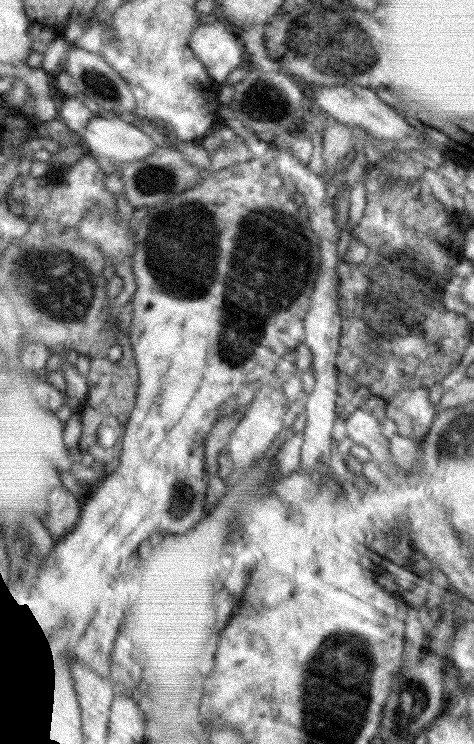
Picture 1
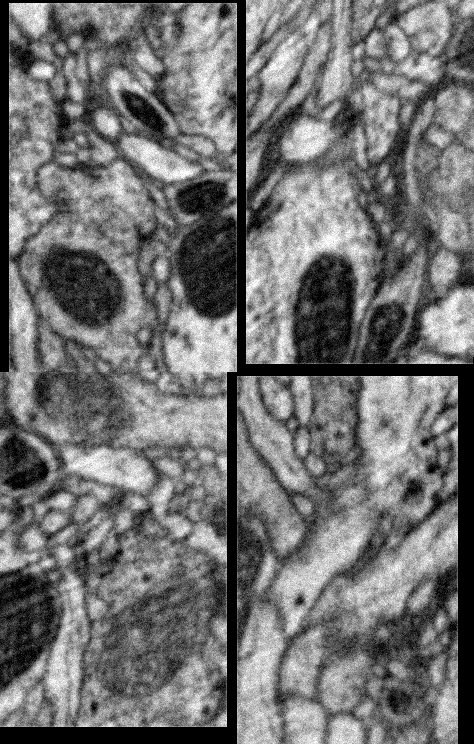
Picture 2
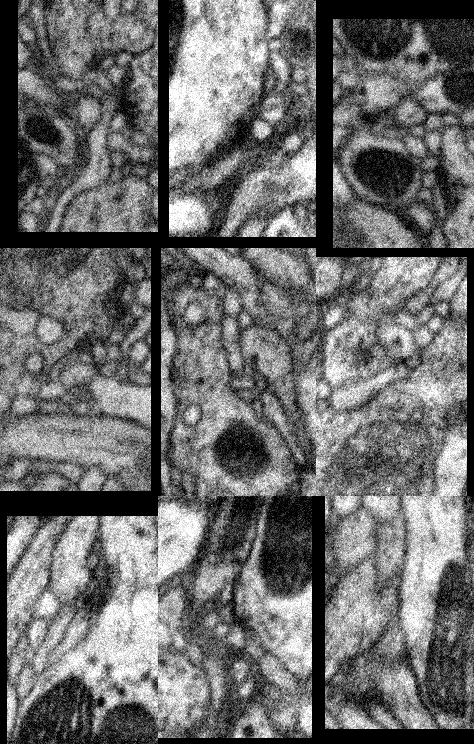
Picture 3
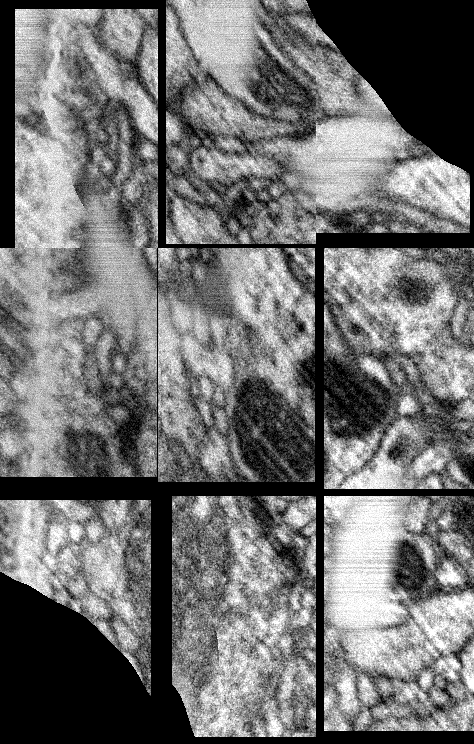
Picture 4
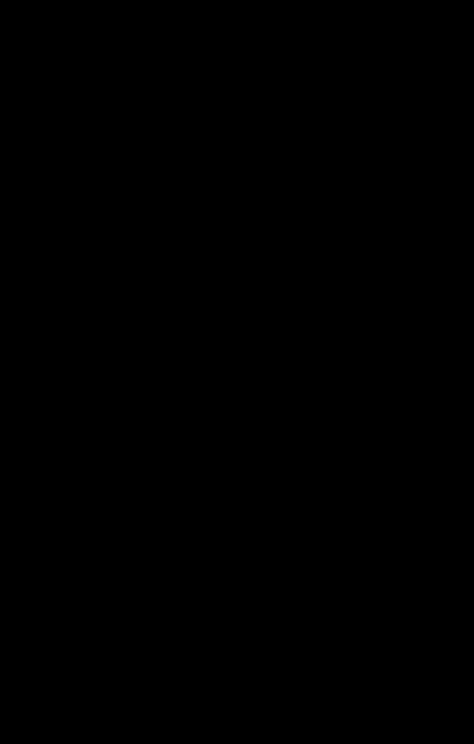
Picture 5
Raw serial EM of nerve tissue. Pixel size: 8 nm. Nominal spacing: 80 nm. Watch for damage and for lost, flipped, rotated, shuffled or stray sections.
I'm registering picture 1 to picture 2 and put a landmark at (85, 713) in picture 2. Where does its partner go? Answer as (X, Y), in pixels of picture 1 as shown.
(344, 360)

